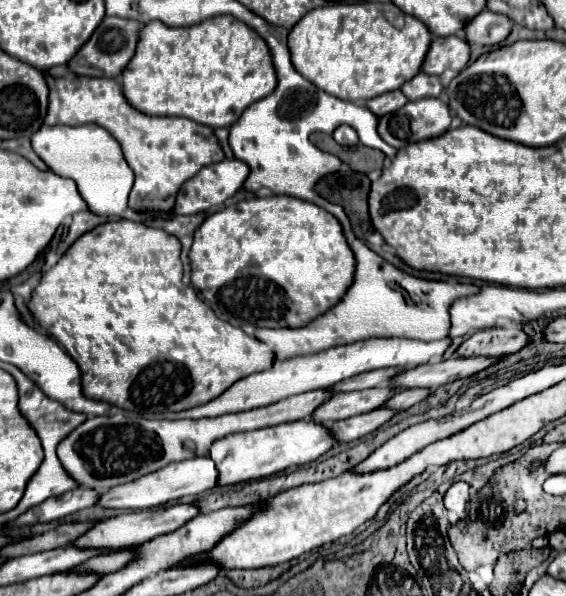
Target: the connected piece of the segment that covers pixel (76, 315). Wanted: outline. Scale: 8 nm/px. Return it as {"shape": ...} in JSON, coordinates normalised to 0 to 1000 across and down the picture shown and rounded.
{"shape":[[[226,367],[191,371],[184,378],[173,378],[163,388],[148,391],[145,398],[138,398],[127,408],[127,414],[106,431],[106,438],[88,455],[81,455],[74,461],[71,475],[57,488],[57,498],[49,505],[49,518],[60,529],[64,542],[78,555],[85,555],[88,565],[99,569],[117,586],[117,592],[131,602],[131,609],[138,612],[138,619],[145,626],[145,653],[148,653],[152,666],[173,669],[173,673],[191,673],[191,676],[198,676],[212,686],[237,690],[237,693],[254,696],[254,700],[279,696],[279,693],[297,693],[297,690],[325,690],[325,686],[336,686],[336,683],[346,683],[346,680],[357,680],[357,676],[367,676],[367,673],[382,669],[382,663],[392,663],[420,636],[481,616],[484,592],[477,589],[473,579],[466,579],[452,565],[442,565],[428,552],[410,549],[399,539],[389,539],[378,529],[378,522],[371,515],[364,515],[360,505],[350,502],[343,485],[329,482],[322,475],[322,455],[325,451],[322,451],[322,438],[318,438],[318,404],[307,394],[297,394],[293,388],[261,381],[254,374],[226,371]]]}

